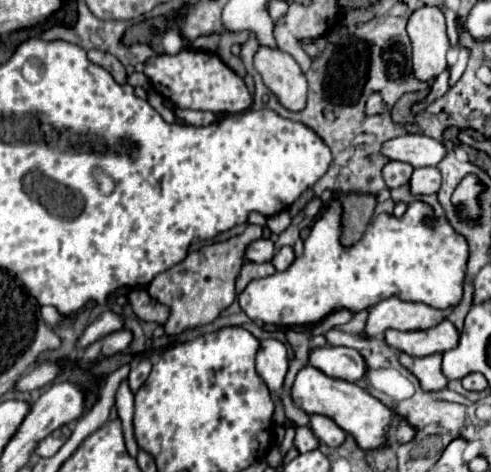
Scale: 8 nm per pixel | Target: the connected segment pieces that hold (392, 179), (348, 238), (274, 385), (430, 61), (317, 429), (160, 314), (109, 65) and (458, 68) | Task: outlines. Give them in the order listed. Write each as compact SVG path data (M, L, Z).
M389 160L383 166L383 180L385 180L387 188L397 188L397 186L403 186L403 184L409 182L411 172L413 172L413 166L411 164Z
M343 194L341 204L341 244L349 248L361 240L377 202L369 194Z
M267 338L261 340L261 348L257 352L255 358L255 366L257 366L257 374L265 380L265 384L275 392L281 390L285 374L287 374L287 348L283 346L283 342L275 340L275 338Z
M417 8L409 18L407 34L413 46L413 76L419 82L433 84L437 76L447 68L445 54L451 48L441 8Z
M313 414L311 420L309 420L309 428L313 430L313 434L317 436L319 442L323 442L323 444L327 444L331 448L339 446L345 440L345 432L333 420L329 420L327 416Z
M135 288L129 294L129 302L133 306L133 312L147 322L157 322L157 324L165 324L165 320L169 318L169 308L165 308L163 304L155 304L151 300L151 296L147 294L145 288Z
M89 50L89 60L93 60L93 64L99 64L101 68L105 68L115 80L117 84L125 84L127 82L127 72L125 66L115 58L115 56L101 56L101 50Z
M461 50L459 52L459 60L451 66L451 70L449 70L449 86L453 86L459 78L461 78L461 74L463 74L463 70L465 70L465 66L467 66L467 54L469 54L469 50Z

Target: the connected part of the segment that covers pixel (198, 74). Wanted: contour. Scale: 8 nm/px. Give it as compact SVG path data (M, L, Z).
M181 50L179 54L159 54L145 62L145 74L153 88L179 108L211 110L215 114L235 114L251 108L251 94L243 82L217 54L201 50Z

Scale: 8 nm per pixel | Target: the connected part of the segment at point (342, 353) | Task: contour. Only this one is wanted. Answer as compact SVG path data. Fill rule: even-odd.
M323 346L309 350L309 364L319 368L323 374L331 378L341 378L349 382L357 382L365 374L363 356L345 346Z

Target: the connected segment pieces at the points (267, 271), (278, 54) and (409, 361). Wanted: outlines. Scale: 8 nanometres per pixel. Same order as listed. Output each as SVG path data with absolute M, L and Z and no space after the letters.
M245 262L243 268L241 268L241 274L237 278L237 292L241 292L251 280L255 278L265 278L265 276L271 276L275 274L275 268L271 262L265 262L265 264L257 264L257 262Z
M261 46L255 54L255 68L265 86L291 112L301 112L307 104L307 80L299 64L283 50Z
M401 354L399 362L417 376L423 392L437 392L447 388L449 380L441 370L441 354L437 356L425 356L425 358L413 358L409 354Z

